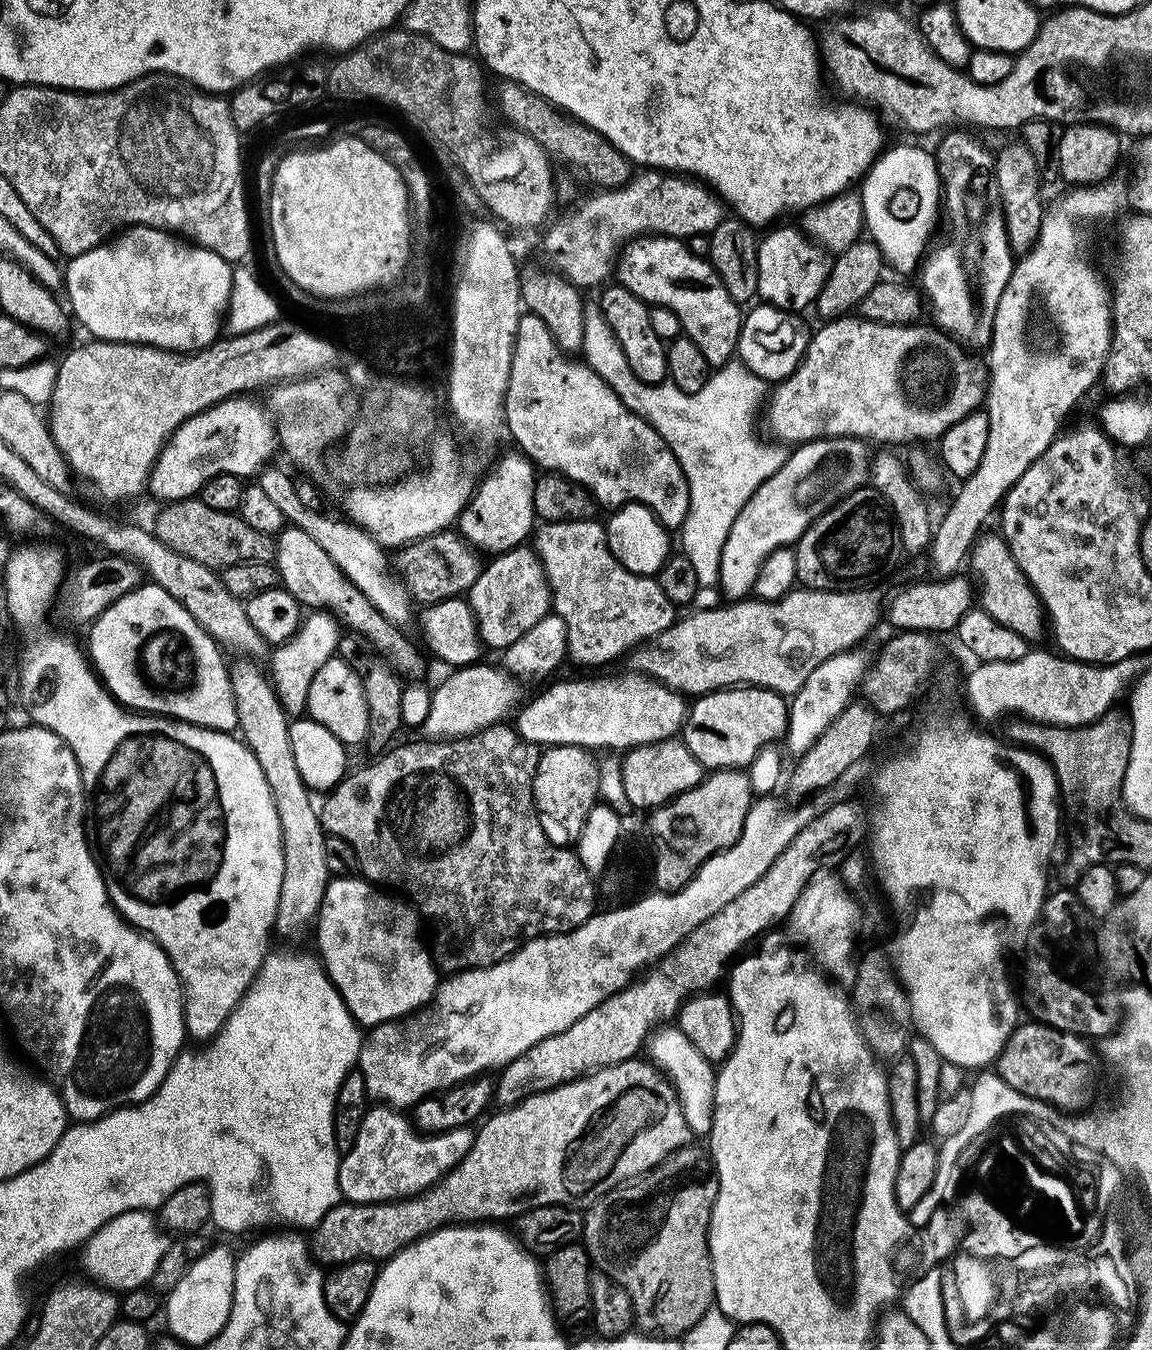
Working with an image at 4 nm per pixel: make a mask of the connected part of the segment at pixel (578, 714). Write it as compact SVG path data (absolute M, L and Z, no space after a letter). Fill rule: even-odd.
M627 675L620 676L617 680L564 680L561 684L552 684L541 696L534 697L528 705L525 703L515 713L517 716L514 727L523 740L529 740L537 746L573 744L574 747L585 750L597 750L596 748L627 750L643 744L653 744L659 740L673 739L683 729L684 718L688 715L690 707L689 701L681 693L648 676Z

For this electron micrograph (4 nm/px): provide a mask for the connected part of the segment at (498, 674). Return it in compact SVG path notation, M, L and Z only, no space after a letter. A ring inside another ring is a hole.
M481 662L447 674L449 676L440 685L435 685L432 693L430 714L426 714L426 722L422 725L425 737L447 740L457 736L472 736L483 728L501 723L505 719L504 715L508 711L511 713L521 703L521 685L503 667L491 668L487 662Z

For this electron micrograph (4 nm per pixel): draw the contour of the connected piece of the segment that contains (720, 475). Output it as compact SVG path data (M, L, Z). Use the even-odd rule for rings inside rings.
M596 306L584 309L582 342L583 359L610 385L614 394L622 398L631 412L636 412L651 428L658 430L674 458L678 458L690 486L690 510L686 510L684 524L678 530L679 547L694 565L701 589L715 589L720 583L722 546L726 546L726 534L730 534L734 518L738 518L754 490L773 476L786 459L785 449L780 449L783 447L779 443L771 442L763 448L752 429L756 411L759 408L761 411L766 400L765 381L733 358L724 367L715 369L706 386L694 393L678 390L671 382L642 382L630 370L618 338Z

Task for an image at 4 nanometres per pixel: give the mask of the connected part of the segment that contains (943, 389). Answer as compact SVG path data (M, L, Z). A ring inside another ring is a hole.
M856 314L841 316L837 319L821 323L819 325L821 328L818 329L817 332L813 331L811 333L810 339L808 341L808 349L806 349L804 352L804 359L801 360L799 366L794 371L792 371L792 373L790 373L788 377L786 377L782 381L779 381L779 383L775 385L776 393L774 393L773 396L771 393L770 399L767 401L766 412L768 408L768 424L770 427L773 428L774 431L776 431L777 437L775 436L775 439L780 442L785 442L784 440L796 440L792 442L807 442L810 440L819 440L821 438L835 438L837 436L854 436L865 442L873 442L872 440L881 440L881 442L884 443L881 445L884 445L884 446L896 446L892 444L904 444L907 442L907 440L932 440L933 439L932 441L935 441L937 438L944 435L944 431L946 431L946 429L948 429L950 426L954 426L954 422L958 422L962 418L966 418L967 416L969 416L970 413L977 411L977 409L979 409L981 405L985 403L985 400L986 400L985 365L981 363L981 361L979 364L979 362L976 361L974 357L967 356L967 354L964 353L962 349L960 349L963 347L961 347L961 345L957 343L957 341L953 339L951 335L941 332L940 329L935 326L929 326L927 323L925 324L926 325L924 325L924 322L913 322L910 324L879 324L878 322L874 322L873 320L863 319Z

